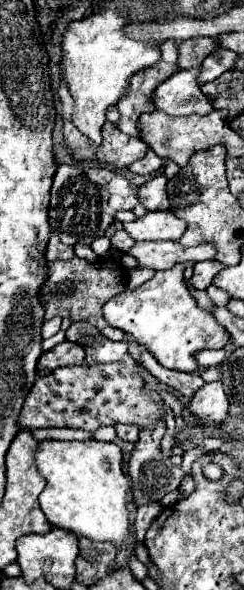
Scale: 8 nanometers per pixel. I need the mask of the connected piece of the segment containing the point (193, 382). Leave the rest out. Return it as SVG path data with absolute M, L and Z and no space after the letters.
M139 344L139 350L141 350L141 364L161 382L165 382L167 386L175 388L177 392L181 394L187 394L187 396L193 396L205 382L199 374L189 374L189 372L175 372L175 370L169 370L165 366L161 366L153 354L149 354L145 350L145 346Z

